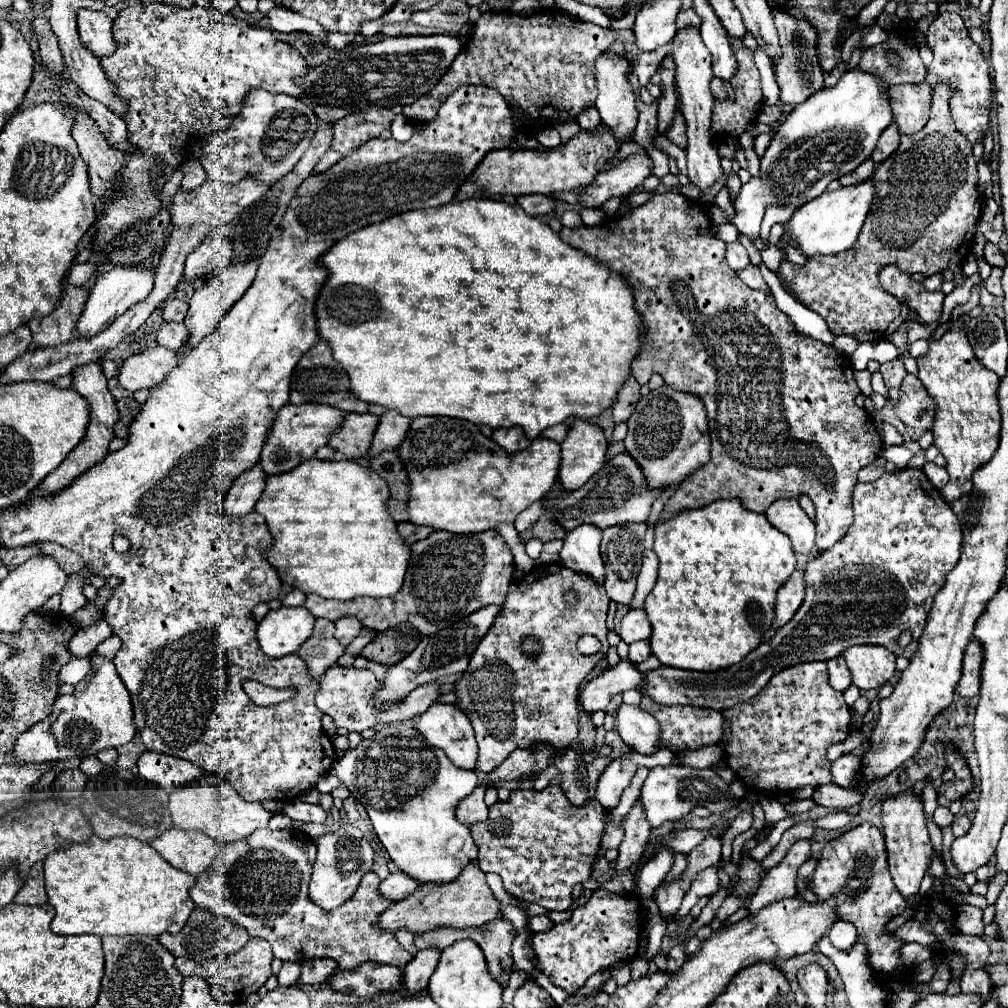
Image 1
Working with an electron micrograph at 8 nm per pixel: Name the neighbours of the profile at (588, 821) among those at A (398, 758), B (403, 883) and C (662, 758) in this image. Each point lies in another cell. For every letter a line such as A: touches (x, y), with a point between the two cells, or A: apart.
A: touches (474, 842)
B: apart
C: touches (600, 804)

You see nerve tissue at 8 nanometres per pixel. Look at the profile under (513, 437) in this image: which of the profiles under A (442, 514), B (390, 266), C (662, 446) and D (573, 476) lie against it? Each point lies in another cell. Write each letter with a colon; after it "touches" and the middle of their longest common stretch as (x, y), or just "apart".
A: touches (504, 450)
B: touches (515, 426)
C: apart
D: apart

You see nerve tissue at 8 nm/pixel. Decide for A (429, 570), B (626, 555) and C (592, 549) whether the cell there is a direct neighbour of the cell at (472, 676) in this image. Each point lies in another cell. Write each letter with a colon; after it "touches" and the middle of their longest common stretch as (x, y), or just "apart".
A: touches (507, 593)
B: touches (606, 593)
C: touches (581, 574)

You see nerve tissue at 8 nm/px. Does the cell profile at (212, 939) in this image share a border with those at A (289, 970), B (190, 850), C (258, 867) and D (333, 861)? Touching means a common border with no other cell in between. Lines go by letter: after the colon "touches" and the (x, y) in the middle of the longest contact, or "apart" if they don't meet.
A: apart
B: apart
C: touches (225, 919)
D: apart

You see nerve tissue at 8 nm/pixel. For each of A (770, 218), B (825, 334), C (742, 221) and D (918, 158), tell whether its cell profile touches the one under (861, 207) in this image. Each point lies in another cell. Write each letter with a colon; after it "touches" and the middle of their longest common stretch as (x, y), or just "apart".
A: touches (791, 217)
B: apart
C: touches (811, 199)
D: touches (859, 231)

